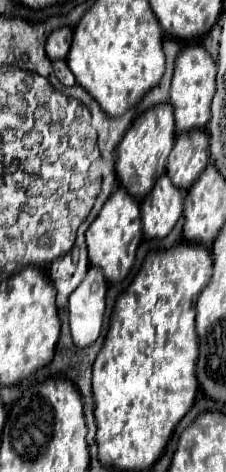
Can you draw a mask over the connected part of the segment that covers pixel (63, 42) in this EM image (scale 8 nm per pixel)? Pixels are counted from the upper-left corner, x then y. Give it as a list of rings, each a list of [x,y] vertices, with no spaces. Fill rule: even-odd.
[[[60,27],[60,29],[54,29],[50,35],[48,35],[48,41],[46,41],[46,53],[52,61],[56,59],[64,59],[68,55],[68,47],[72,43],[72,27]]]

